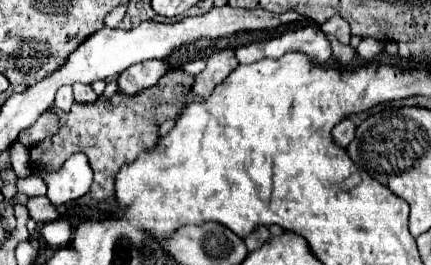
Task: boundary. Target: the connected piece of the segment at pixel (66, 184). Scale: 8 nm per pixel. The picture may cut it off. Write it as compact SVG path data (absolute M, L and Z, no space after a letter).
M72 154L64 166L58 172L52 172L50 176L42 174L42 170L32 170L32 174L44 178L44 182L48 184L48 198L54 206L66 204L70 200L76 200L80 196L84 196L92 184L92 170L88 164L86 154Z

